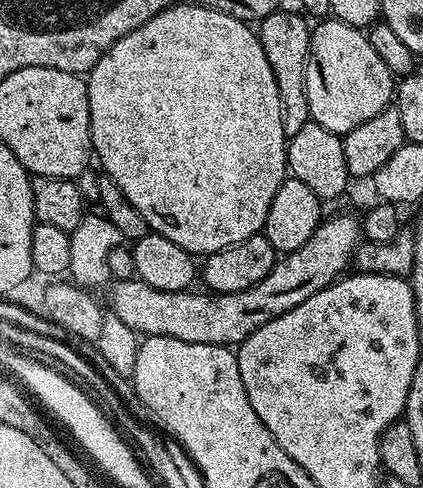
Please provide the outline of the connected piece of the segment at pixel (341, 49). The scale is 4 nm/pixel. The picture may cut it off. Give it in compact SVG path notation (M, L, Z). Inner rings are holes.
M331 16L317 21L311 27L312 39L308 45L306 64L306 100L311 121L322 124L330 132L341 136L348 134L358 124L366 124L373 116L378 116L393 101L394 76L378 52L370 44L367 33L359 26L351 26Z

